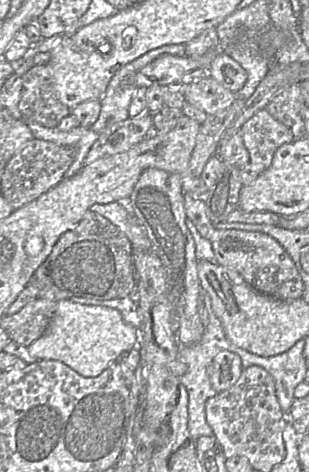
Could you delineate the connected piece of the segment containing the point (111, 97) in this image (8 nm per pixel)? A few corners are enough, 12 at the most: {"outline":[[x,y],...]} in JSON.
{"outline":[[164,45],[123,66],[101,97],[90,128],[128,119],[135,75],[162,55],[185,56],[185,45]]}

